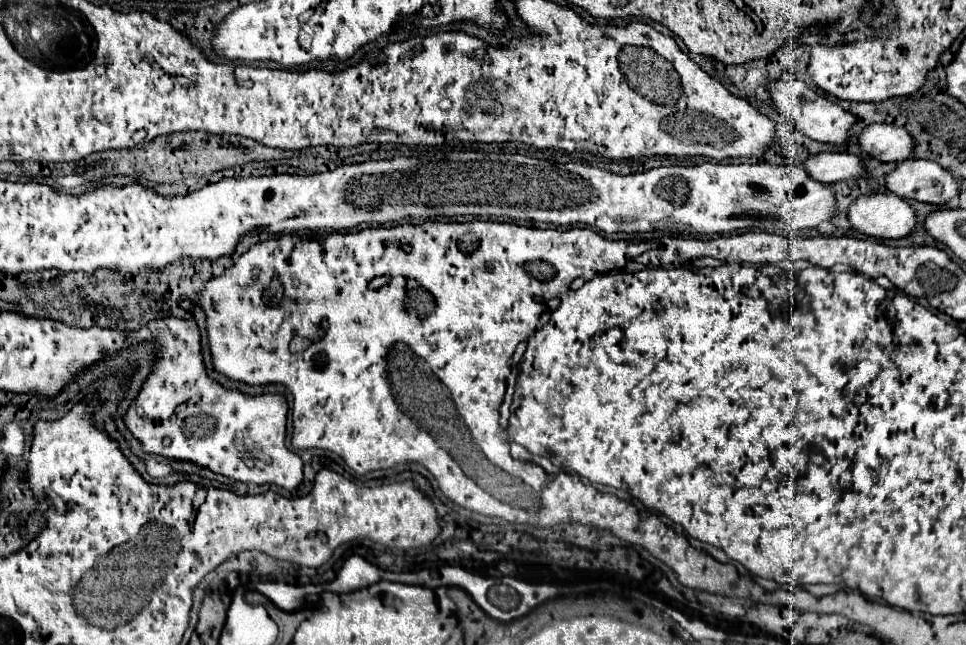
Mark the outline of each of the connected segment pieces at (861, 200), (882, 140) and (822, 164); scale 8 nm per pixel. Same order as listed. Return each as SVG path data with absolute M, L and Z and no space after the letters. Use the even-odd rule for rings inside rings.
M893 193L857 197L847 209L847 219L855 233L875 239L901 239L909 235L917 223L909 203Z
M873 123L857 135L859 151L877 161L895 161L911 157L913 139L901 127Z
M819 153L801 161L807 175L819 183L837 183L865 175L859 155L849 153Z

